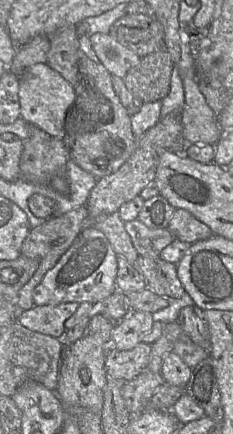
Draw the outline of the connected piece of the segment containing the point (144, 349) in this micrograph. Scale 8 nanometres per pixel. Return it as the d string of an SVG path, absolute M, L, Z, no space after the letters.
M139 343L131 350L109 348L105 358L108 379L130 381L148 368L151 357L151 345Z

